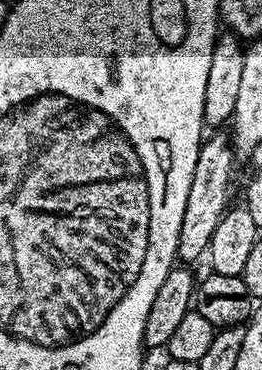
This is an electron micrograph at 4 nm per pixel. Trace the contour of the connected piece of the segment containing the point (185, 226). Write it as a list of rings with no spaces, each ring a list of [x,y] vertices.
[[[214,132],[202,143],[198,152],[196,172],[192,176],[192,188],[188,188],[188,204],[184,204],[184,220],[180,220],[180,238],[178,240],[178,258],[183,263],[194,264],[198,257],[205,255],[210,248],[212,232],[220,224],[230,202],[230,181],[234,178],[236,155],[225,133]]]

